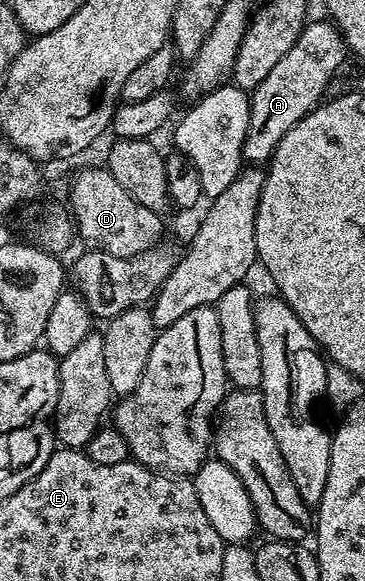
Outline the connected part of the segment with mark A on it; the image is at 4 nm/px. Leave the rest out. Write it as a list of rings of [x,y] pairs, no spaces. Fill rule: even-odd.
[[[310,20],[301,28],[299,39],[295,39],[295,47],[275,63],[275,67],[251,90],[249,99],[249,118],[247,119],[247,135],[243,139],[242,158],[249,163],[265,163],[273,156],[275,147],[279,147],[279,139],[299,123],[326,96],[325,88],[333,77],[333,72],[347,58],[345,40],[332,20]]]

